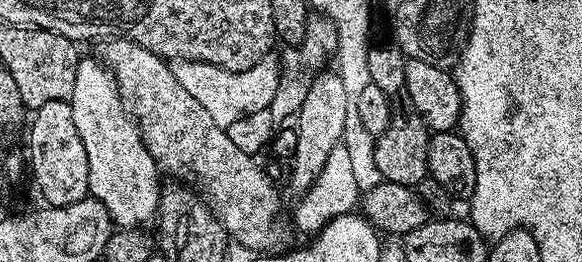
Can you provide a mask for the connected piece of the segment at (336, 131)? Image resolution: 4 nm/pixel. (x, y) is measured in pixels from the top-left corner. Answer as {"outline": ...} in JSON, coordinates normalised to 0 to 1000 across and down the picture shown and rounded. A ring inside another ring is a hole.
{"outline":[[[555,271],[534,298],[536,328],[515,401],[515,466],[505,477],[512,515],[509,576],[498,603],[502,626],[502,721],[509,744],[521,744],[546,683],[570,569],[586,550],[595,469],[595,408],[601,374],[595,332],[588,332],[582,275]]]}

